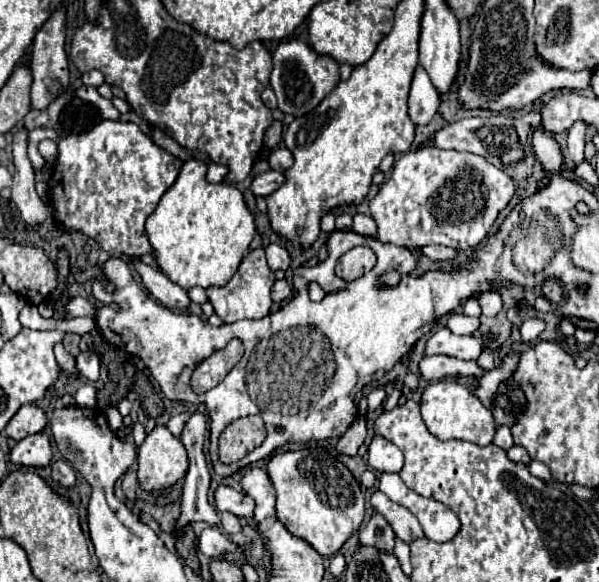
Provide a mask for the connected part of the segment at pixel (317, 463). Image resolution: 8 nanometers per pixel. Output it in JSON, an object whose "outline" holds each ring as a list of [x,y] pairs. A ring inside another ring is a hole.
{"outline":[[[322,448],[276,454],[268,462],[268,476],[276,488],[276,518],[290,534],[304,538],[322,558],[334,556],[358,530],[364,518],[364,496],[348,468]]]}

